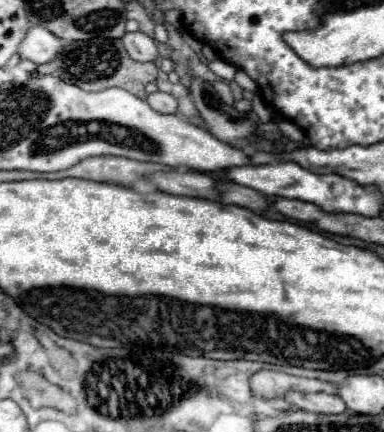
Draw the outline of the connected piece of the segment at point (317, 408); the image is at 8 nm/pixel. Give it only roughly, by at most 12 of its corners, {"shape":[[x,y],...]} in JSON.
{"shape":[[288,392],[286,400],[314,414],[342,414],[344,400],[332,394]]}

